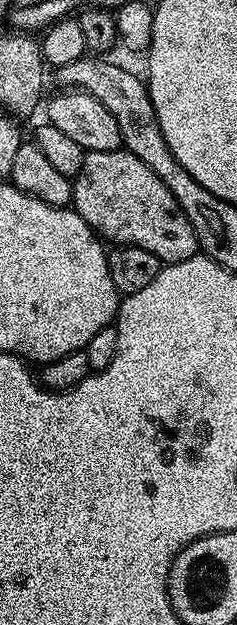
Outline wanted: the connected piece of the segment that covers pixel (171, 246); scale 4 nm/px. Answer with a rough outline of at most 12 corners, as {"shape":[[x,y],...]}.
{"shape":[[124,147],[85,154],[72,208],[163,263],[199,252],[172,191]]}

